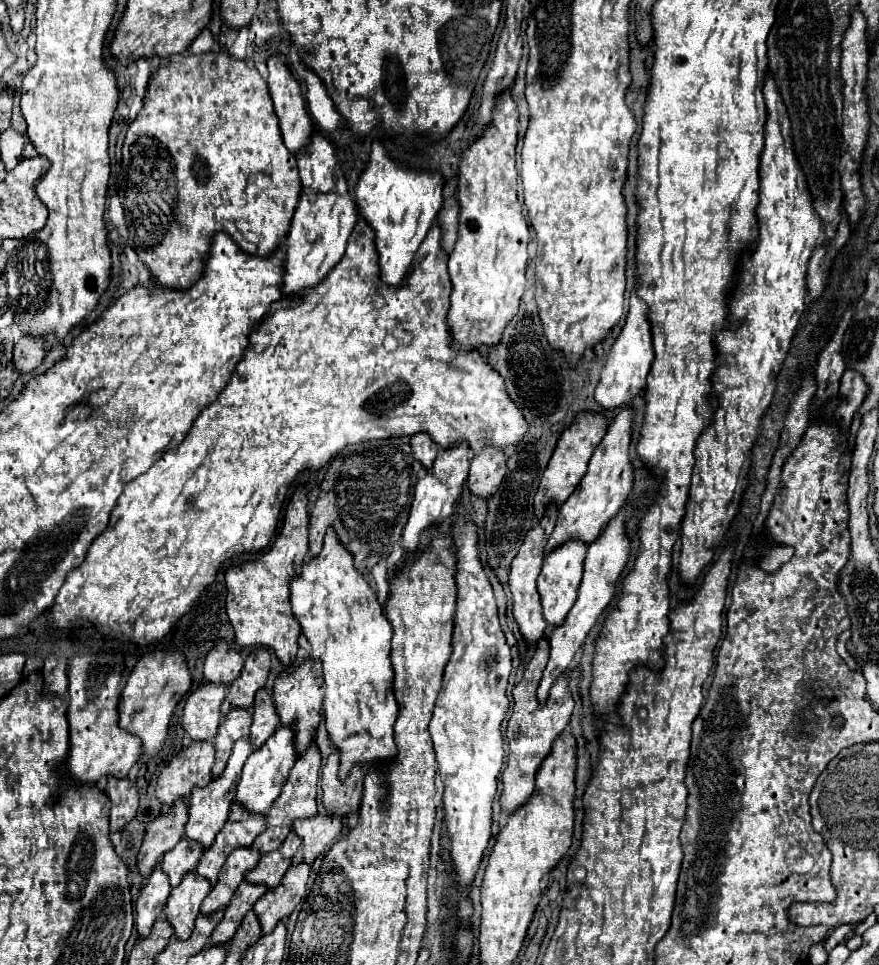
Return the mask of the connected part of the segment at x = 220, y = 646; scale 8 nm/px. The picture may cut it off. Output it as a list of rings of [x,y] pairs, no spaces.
[[[218,642],[204,662],[204,678],[212,684],[232,684],[242,672],[242,656],[228,642]]]

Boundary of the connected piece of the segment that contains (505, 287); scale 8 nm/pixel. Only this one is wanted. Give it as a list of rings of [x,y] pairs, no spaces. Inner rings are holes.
[[[504,92],[500,96],[500,106],[496,106],[496,118],[490,126],[490,130],[484,130],[484,134],[464,152],[462,156],[462,162],[460,162],[460,176],[458,176],[458,202],[462,206],[462,212],[460,212],[460,228],[458,228],[458,242],[456,242],[456,248],[454,252],[450,254],[448,258],[448,272],[450,272],[450,280],[452,280],[452,294],[450,294],[450,310],[446,314],[446,324],[448,324],[448,330],[452,332],[452,342],[456,348],[460,350],[480,350],[482,346],[486,348],[496,348],[502,340],[502,334],[504,334],[504,328],[506,324],[514,318],[514,314],[518,312],[518,306],[520,306],[520,298],[524,294],[524,286],[526,286],[526,278],[524,278],[524,272],[526,272],[526,264],[528,264],[528,252],[526,252],[526,246],[528,246],[528,240],[530,240],[530,232],[528,232],[528,222],[522,214],[522,206],[518,202],[518,194],[516,194],[516,180],[518,180],[518,174],[516,174],[516,168],[514,168],[514,150],[516,150],[516,142],[518,142],[518,110],[516,110],[516,104],[514,100],[510,98],[510,92]]]

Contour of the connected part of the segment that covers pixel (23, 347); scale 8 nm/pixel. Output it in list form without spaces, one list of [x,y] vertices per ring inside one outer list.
[[[22,334],[22,338],[14,344],[14,366],[24,374],[32,372],[38,364],[42,364],[46,356],[46,342],[32,334]]]

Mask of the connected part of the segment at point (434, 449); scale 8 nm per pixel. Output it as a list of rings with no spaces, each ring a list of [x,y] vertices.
[[[424,432],[414,434],[410,446],[412,446],[414,458],[416,458],[426,470],[432,468],[432,462],[434,462],[434,458],[436,458],[436,454],[438,454],[438,446],[432,442],[430,436],[424,434]]]

